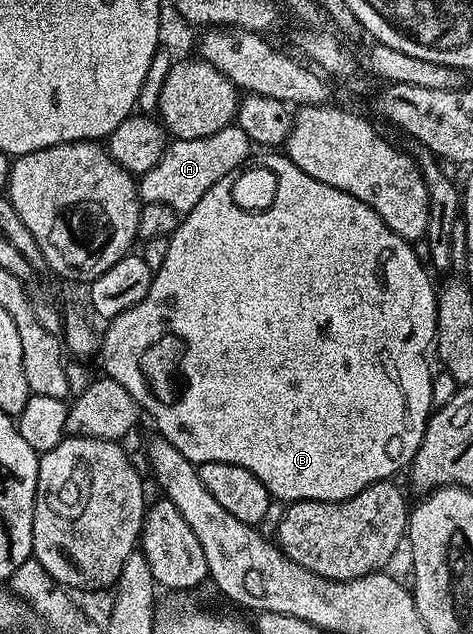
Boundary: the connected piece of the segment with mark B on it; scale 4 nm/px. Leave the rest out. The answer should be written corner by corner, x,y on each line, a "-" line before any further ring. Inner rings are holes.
269,151
266,153
269,154
262,161
255,162
256,160
254,160
252,162
252,165
254,164
253,173
257,176
257,181
263,188
273,189
273,198
269,202
259,202
257,209
249,209
252,207
253,201
245,196
253,189
252,175
245,173
246,171
223,175
223,179
219,179
219,183
215,183
215,187
211,187
207,191
207,195
203,195
203,199
199,199
199,203
195,203
195,207
180,218
177,230
169,238
167,259
163,259
163,267
159,267
154,272
153,282
147,291
147,295
143,299
139,299
139,303
135,303
135,307
123,311
123,315
112,318
106,324
109,326
106,327
105,333
103,329
103,336
99,341
99,358
101,357
102,363
105,364
104,376
113,377
115,383
123,383
123,387
127,387
129,394
137,400
138,406
144,412
145,409
149,412
150,419
157,424
156,432
160,436
166,437
171,443
171,447
175,447
175,451
183,451
185,458
192,461
194,465
199,466
208,461
218,461
219,463
231,463
243,467
247,471
251,471
251,475
255,475
255,479
259,479
259,483
263,483
263,487
267,487
270,498
281,503
342,501
348,497
354,497
355,494
366,489
374,481
390,480
394,476
392,473
399,472
404,465
406,468
412,462
417,449
421,445
421,440
425,434
425,425
429,422
429,414
434,412
435,409
431,399
434,374
429,373
429,361
425,356
431,353
437,336
437,289
435,284
433,285
432,279
429,278
430,270
416,259
412,244
403,240
395,231
391,231
391,227
387,227
387,223
383,223
381,216
371,207
367,207
367,203
363,203
359,199
355,199
355,195
347,195
327,183
319,183
319,179
311,179
311,175
299,171
299,167
295,167
295,163
290,161
288,156
281,154
280,157
277,154
280,152
-
237,181
241,184
237,189
237,193
241,198
233,197
233,188
236,187

